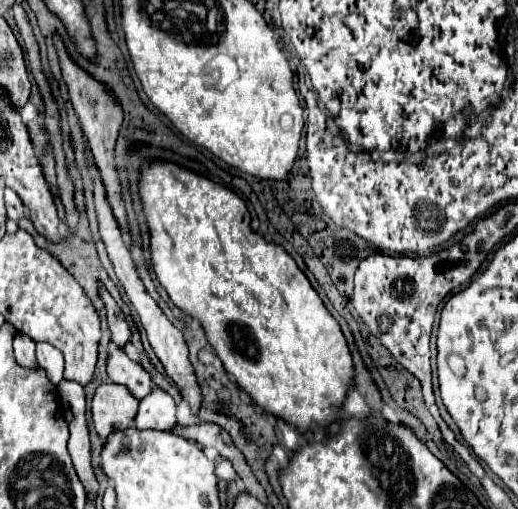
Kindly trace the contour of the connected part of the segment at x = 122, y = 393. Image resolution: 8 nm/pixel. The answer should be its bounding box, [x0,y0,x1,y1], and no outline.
[93,383,139,441]

